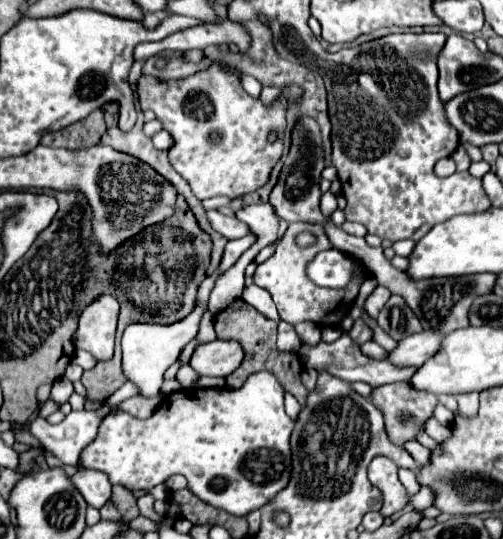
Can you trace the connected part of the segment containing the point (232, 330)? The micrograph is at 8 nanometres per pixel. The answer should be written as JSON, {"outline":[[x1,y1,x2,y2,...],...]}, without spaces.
{"outline":[[238,302,236,304,236,312,232,314,232,320,218,320,218,326,216,326,216,334,218,338,228,338,228,340,236,340,242,344,242,350,244,350,244,360,240,364,238,370,232,372,232,378,228,378,228,384,230,388,240,388,244,384,244,380,254,374,254,372,272,372,278,382,288,390,292,392,300,404,304,404,304,396,308,394,308,390,302,386,300,382,300,372,302,372,302,360,294,354,294,352,278,352,276,350,276,342,274,342,274,330,276,330,276,322,272,320,266,320,256,308,252,308,250,304,246,302]]}

